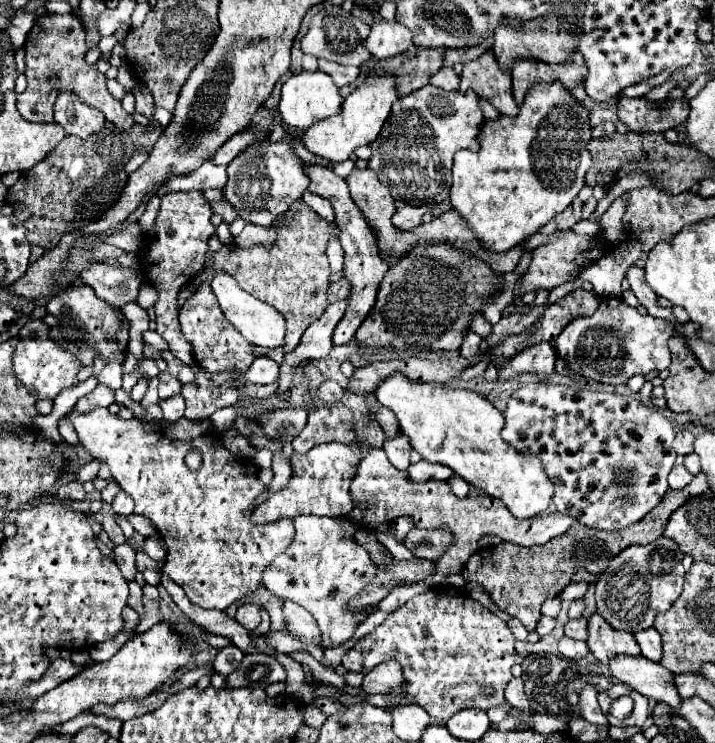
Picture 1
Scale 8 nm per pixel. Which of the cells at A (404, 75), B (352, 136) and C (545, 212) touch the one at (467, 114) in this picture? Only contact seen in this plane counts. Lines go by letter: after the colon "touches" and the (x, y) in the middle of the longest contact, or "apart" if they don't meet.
A: touches (414, 91)
B: touches (385, 121)
C: touches (462, 149)

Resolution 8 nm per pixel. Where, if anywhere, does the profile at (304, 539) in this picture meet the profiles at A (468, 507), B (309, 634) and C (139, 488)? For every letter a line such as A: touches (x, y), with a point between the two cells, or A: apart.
A: touches (348, 639)
B: touches (310, 613)
C: touches (280, 554)

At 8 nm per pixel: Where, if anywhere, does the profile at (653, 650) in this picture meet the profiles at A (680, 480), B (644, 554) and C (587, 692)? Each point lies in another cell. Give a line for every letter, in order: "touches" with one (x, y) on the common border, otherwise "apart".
A: apart
B: touches (643, 629)
C: apart

